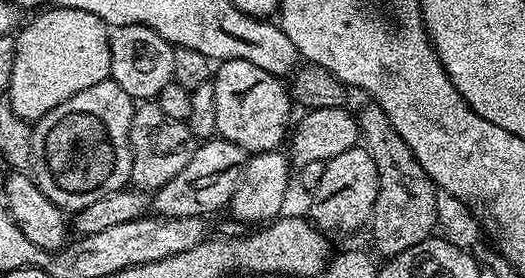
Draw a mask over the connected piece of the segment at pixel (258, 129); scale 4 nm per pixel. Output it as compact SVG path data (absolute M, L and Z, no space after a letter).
M242 59L221 61L215 66L211 78L214 87L214 111L218 115L216 131L230 143L238 143L245 153L268 153L280 149L285 144L290 129L288 116L294 110L289 90L281 78L254 67Z

